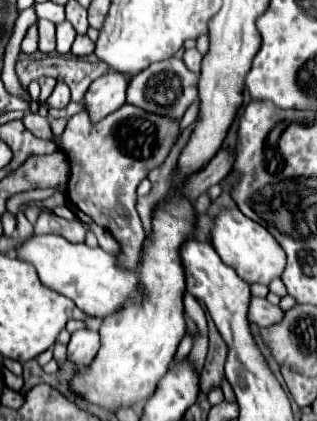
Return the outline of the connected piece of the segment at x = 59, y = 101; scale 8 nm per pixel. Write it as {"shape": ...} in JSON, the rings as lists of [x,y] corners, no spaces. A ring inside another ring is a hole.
{"shape":[[[57,82],[57,86],[53,88],[53,92],[51,92],[51,96],[47,98],[47,106],[49,108],[65,108],[67,104],[69,104],[69,88],[67,88],[67,84],[63,84],[63,82]]]}

